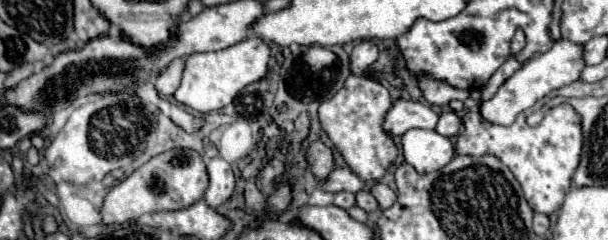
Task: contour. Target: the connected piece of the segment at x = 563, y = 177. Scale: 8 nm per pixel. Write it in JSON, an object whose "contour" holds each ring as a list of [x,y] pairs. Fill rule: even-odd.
{"contour":[[[567,103],[565,105],[557,105],[553,107],[551,111],[545,113],[543,121],[537,125],[537,127],[529,127],[525,123],[525,115],[517,115],[515,123],[503,127],[503,125],[491,125],[487,121],[483,121],[481,117],[475,117],[479,115],[477,111],[467,111],[465,117],[463,117],[463,125],[465,125],[465,133],[463,137],[458,137],[458,141],[455,145],[455,152],[457,155],[475,155],[475,157],[481,157],[481,155],[495,155],[497,159],[501,159],[511,171],[513,175],[517,177],[517,181],[521,183],[521,189],[531,205],[531,209],[535,213],[545,213],[545,215],[551,215],[555,213],[561,203],[563,203],[563,197],[565,197],[565,191],[569,191],[571,187],[571,177],[579,165],[579,157],[581,157],[581,147],[583,147],[583,133],[581,133],[581,117],[577,111],[573,111],[573,107],[569,107]]]}

